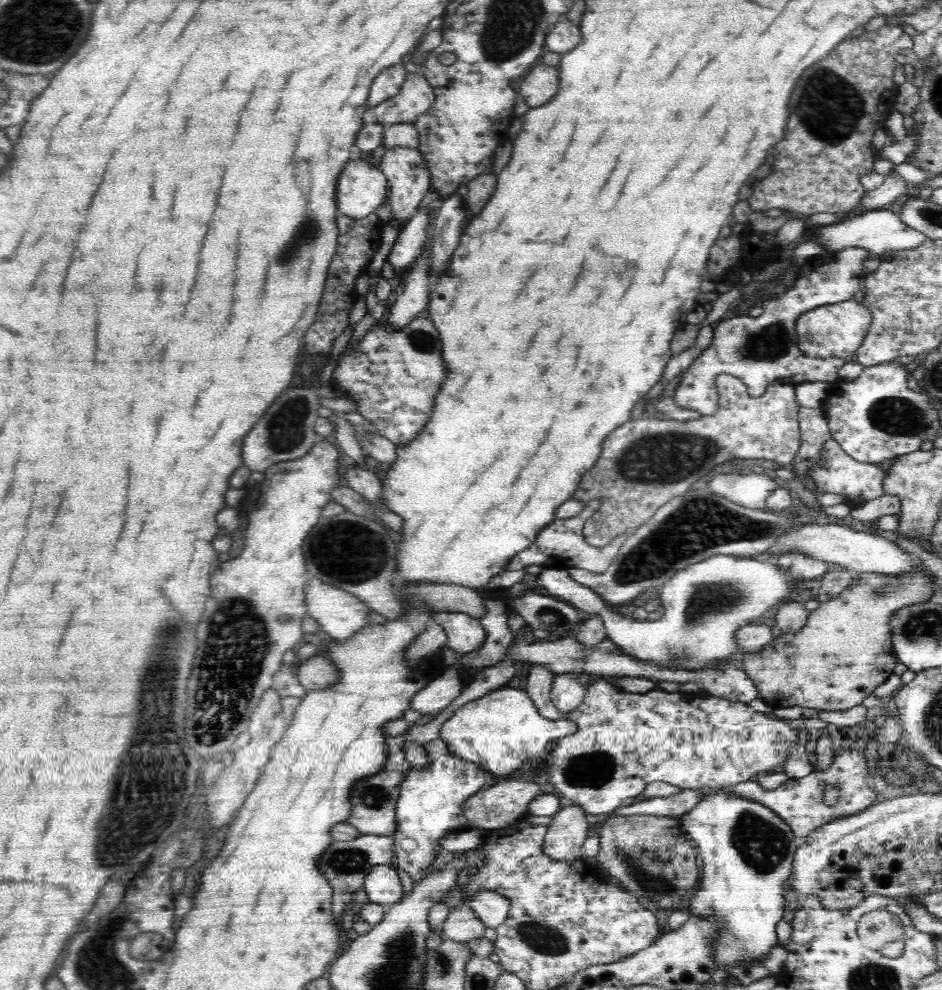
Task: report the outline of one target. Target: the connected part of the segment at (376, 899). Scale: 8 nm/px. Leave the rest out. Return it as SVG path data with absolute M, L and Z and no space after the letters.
M388 864L371 868L364 880L364 890L372 903L387 907L398 904L405 895L396 869Z

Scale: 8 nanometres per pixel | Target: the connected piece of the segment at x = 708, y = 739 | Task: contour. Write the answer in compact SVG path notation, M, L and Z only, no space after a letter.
M602 679L593 680L587 686L586 696L582 705L572 712L563 715L564 718L574 721L578 725L578 730L570 736L558 739L549 749L551 751L551 772L549 774L550 787L555 788L565 800L572 800L572 802L580 805L587 814L606 815L608 812L612 813L616 808L620 807L626 798L634 798L643 794L643 790L652 782L667 782L678 788L684 789L700 789L700 788L722 788L722 786L730 786L738 783L743 783L754 775L768 773L782 772L784 768L784 761L788 758L791 748L798 744L798 729L790 727L784 719L757 712L748 704L742 702L730 701L716 697L711 694L683 694L678 692L664 692L662 690L652 690L645 694L633 694L627 691L619 690L613 682Z

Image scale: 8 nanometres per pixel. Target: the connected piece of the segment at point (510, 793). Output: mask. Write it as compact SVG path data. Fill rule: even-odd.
M511 780L500 782L498 785L492 785L487 790L480 790L474 796L468 796L468 800L462 806L463 820L471 826L472 832L482 833L490 831L498 831L508 827L527 810L528 805L536 796L542 794L546 788L536 782L528 780Z

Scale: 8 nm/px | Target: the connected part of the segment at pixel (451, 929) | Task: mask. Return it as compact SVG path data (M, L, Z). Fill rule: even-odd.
M468 903L450 909L446 920L440 927L442 937L458 942L469 942L484 937L487 926L476 916Z

